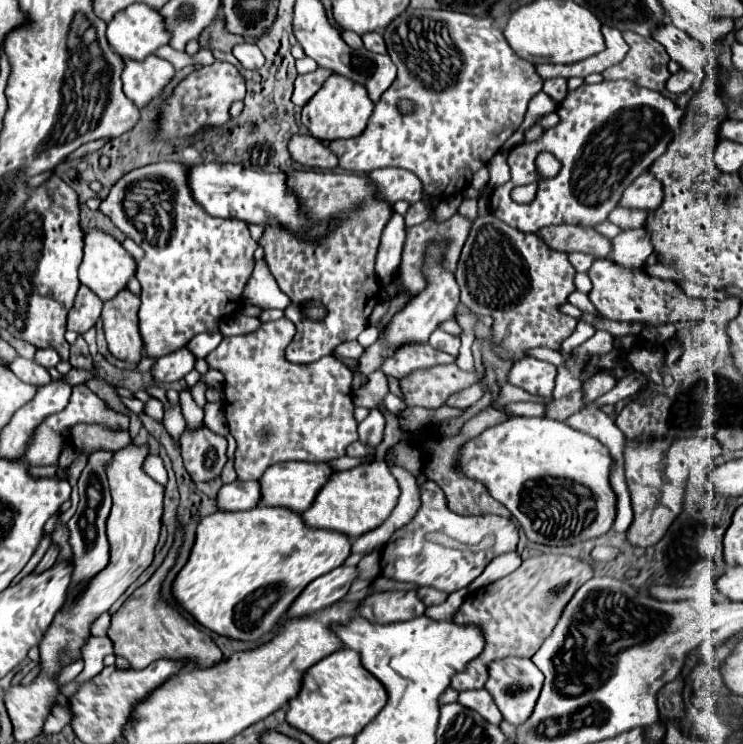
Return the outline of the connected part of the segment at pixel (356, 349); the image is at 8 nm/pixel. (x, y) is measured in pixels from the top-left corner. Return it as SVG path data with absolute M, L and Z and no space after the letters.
M357 340L345 341L335 349L336 358L359 358L364 348L359 345Z

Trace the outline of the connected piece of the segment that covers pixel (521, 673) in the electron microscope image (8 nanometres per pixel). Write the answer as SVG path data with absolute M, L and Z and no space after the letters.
M507 657L505 661L499 659L489 665L489 679L485 683L485 689L495 699L503 719L511 725L519 725L531 715L531 711L537 703L537 697L541 693L541 685L543 685L543 673L537 669L537 665L531 659Z

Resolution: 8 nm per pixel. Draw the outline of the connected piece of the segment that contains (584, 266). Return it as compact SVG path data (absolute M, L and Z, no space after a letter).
M569 253L569 261L571 265L579 271L579 273L587 273L591 263L595 261L593 255L585 255L585 253Z

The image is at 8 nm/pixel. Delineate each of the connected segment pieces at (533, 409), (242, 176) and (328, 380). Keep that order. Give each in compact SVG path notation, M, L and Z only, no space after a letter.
M511 403L507 409L515 415L545 415L545 405L541 403Z
M201 163L193 165L187 171L189 189L193 199L213 217L223 219L241 219L247 223L281 223L293 231L301 231L305 219L297 209L297 199L293 193L287 193L283 173L263 173L245 169L233 163Z
M277 319L263 323L259 329L237 335L223 337L221 345L211 351L205 361L211 369L223 373L223 395L225 395L225 417L229 431L237 441L235 451L235 471L241 481L261 479L267 467L283 461L329 461L345 455L349 443L357 441L357 421L353 417L353 399L351 399L351 379L353 373L331 355L309 365L293 365L285 361L285 347L295 335L293 323L289 319Z

